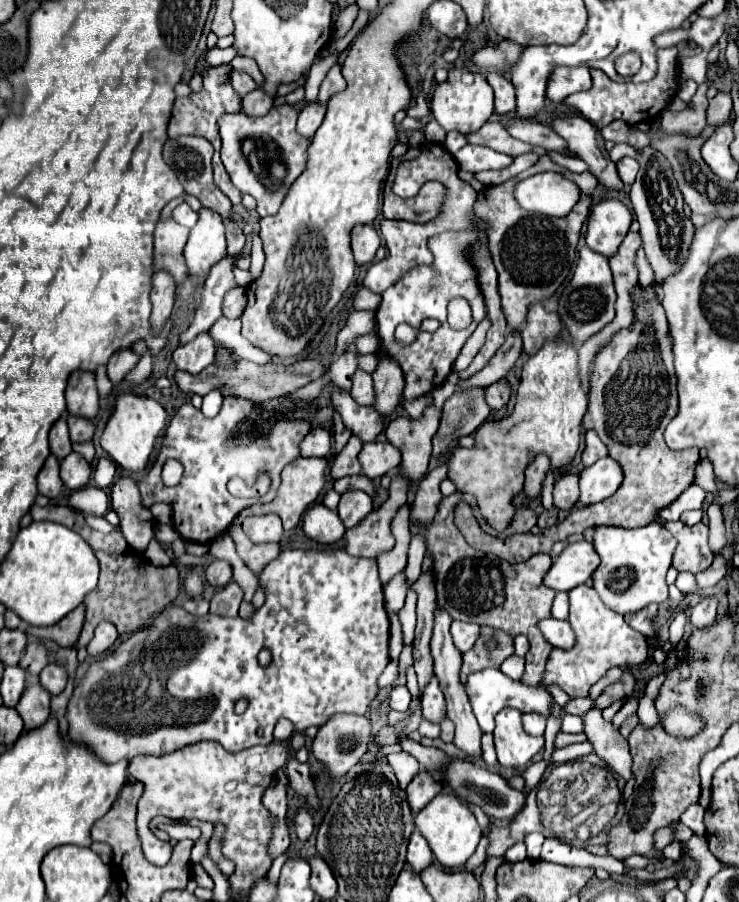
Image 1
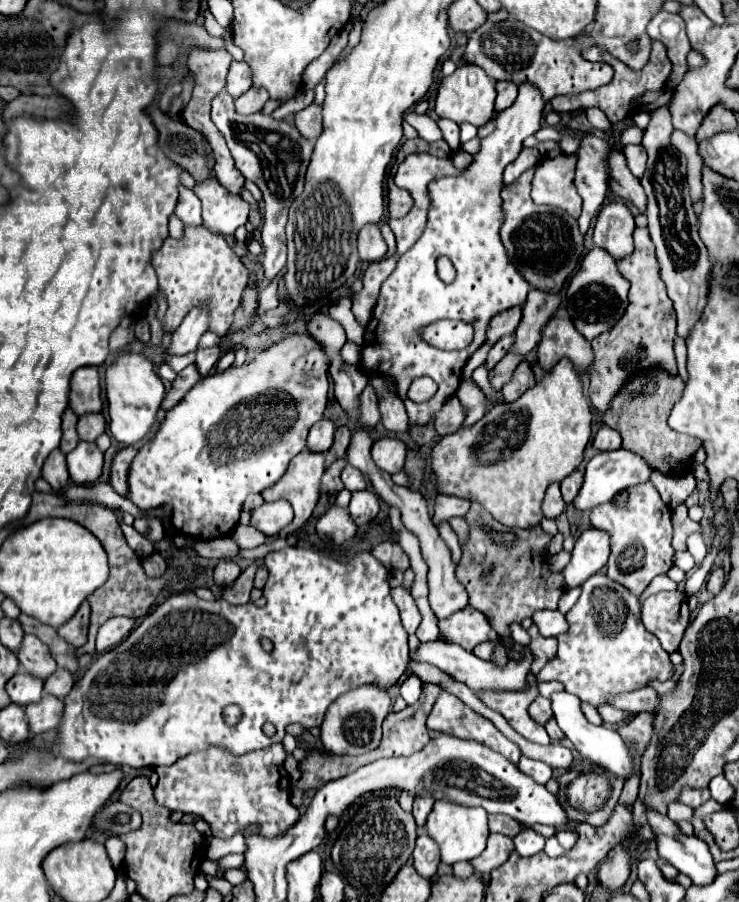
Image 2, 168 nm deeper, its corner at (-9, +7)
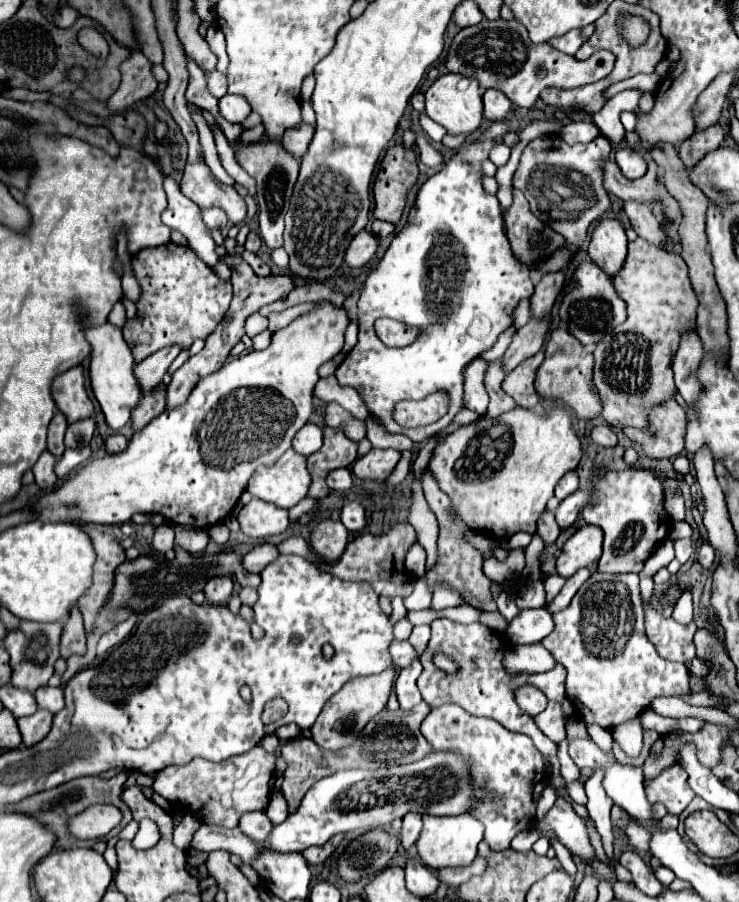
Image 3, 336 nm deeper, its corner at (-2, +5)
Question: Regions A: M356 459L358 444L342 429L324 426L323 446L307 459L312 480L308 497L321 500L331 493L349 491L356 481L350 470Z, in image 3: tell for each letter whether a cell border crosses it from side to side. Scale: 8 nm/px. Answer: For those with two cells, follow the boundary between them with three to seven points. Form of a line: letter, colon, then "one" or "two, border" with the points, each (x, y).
A: two, border (349, 468), (335, 468), (325, 478), (331, 492)

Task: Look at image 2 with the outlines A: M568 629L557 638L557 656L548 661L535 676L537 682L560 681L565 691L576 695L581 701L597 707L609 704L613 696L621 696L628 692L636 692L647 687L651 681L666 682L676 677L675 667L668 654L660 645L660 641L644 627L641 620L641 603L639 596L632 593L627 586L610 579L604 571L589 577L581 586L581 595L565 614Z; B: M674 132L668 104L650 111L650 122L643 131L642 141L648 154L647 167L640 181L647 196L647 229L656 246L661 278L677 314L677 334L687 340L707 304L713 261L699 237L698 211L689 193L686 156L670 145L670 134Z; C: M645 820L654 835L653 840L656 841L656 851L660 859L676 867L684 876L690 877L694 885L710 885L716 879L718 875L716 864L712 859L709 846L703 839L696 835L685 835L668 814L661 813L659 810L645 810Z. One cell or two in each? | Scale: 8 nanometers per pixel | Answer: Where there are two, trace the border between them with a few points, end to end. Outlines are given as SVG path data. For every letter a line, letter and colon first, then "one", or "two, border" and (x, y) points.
A: one
B: one
C: one

